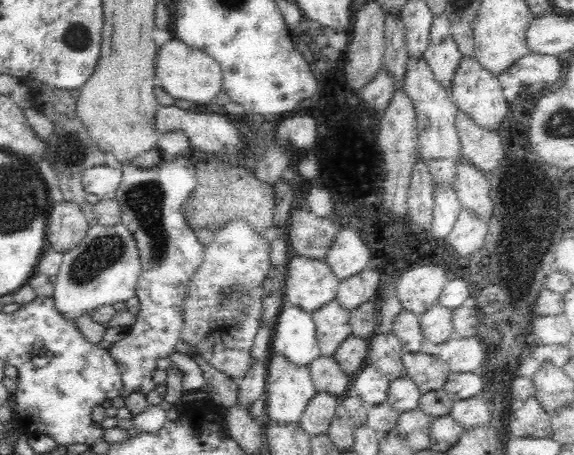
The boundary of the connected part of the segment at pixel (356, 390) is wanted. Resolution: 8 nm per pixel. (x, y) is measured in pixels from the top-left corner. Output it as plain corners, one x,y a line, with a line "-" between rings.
364,365
351,377
351,383
345,395
360,398
374,406
384,404
387,401
390,382
391,380
374,366

